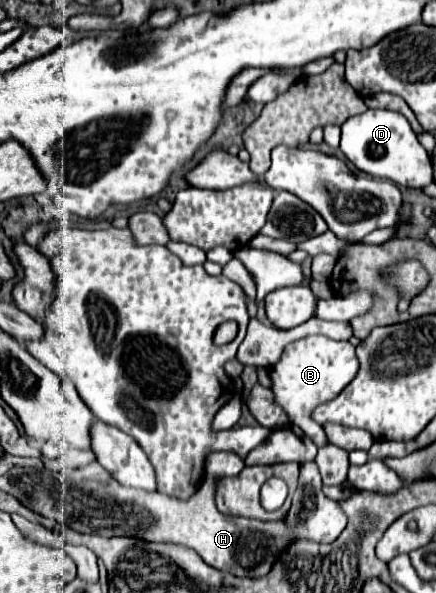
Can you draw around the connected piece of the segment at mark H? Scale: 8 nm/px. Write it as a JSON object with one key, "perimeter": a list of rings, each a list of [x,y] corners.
{"perimeter":[[[230,451],[210,453],[206,459],[208,475],[204,485],[188,501],[168,497],[162,493],[146,493],[144,489],[128,489],[118,485],[98,461],[86,467],[72,469],[72,481],[66,493],[66,515],[72,529],[80,533],[94,533],[102,537],[136,537],[144,541],[172,541],[194,549],[210,567],[228,571],[238,577],[266,575],[278,555],[296,537],[312,539],[316,543],[332,543],[346,527],[346,513],[338,501],[332,501],[322,491],[322,481],[316,463],[302,463],[298,487],[292,497],[292,507],[282,521],[254,521],[244,517],[228,517],[216,509],[214,479],[216,475],[238,475],[244,469],[240,455]]]}

